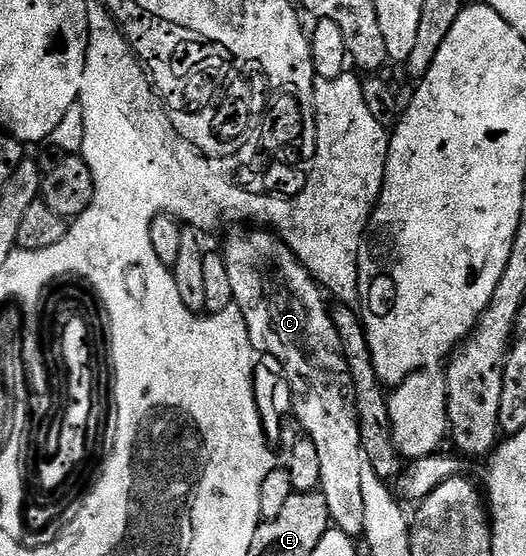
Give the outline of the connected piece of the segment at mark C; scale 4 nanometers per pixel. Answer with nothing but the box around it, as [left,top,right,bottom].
[221,228,364,540]

